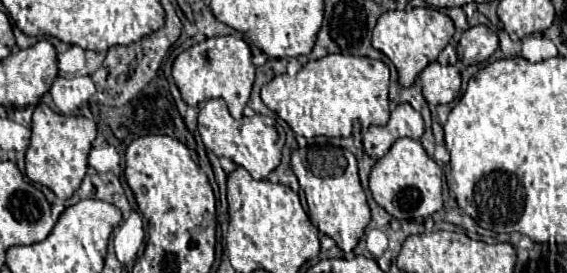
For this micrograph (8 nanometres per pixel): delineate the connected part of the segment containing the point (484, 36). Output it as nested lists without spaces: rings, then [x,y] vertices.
[[[475,25],[463,33],[457,51],[459,51],[459,59],[465,65],[475,65],[487,61],[497,47],[499,47],[497,35],[485,25]]]

